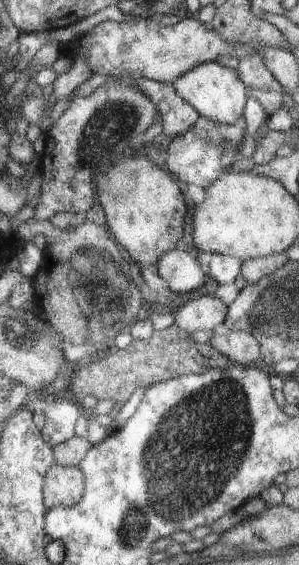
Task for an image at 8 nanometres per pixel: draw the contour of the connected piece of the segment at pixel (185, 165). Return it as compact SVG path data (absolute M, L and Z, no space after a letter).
M198 116L194 125L187 132L181 133L170 141L165 150L165 167L175 180L185 185L194 185L205 190L216 178L219 172L225 171L227 166L237 161L234 156L238 152L239 141L242 140L244 119L241 117L232 125L215 124L209 119Z

